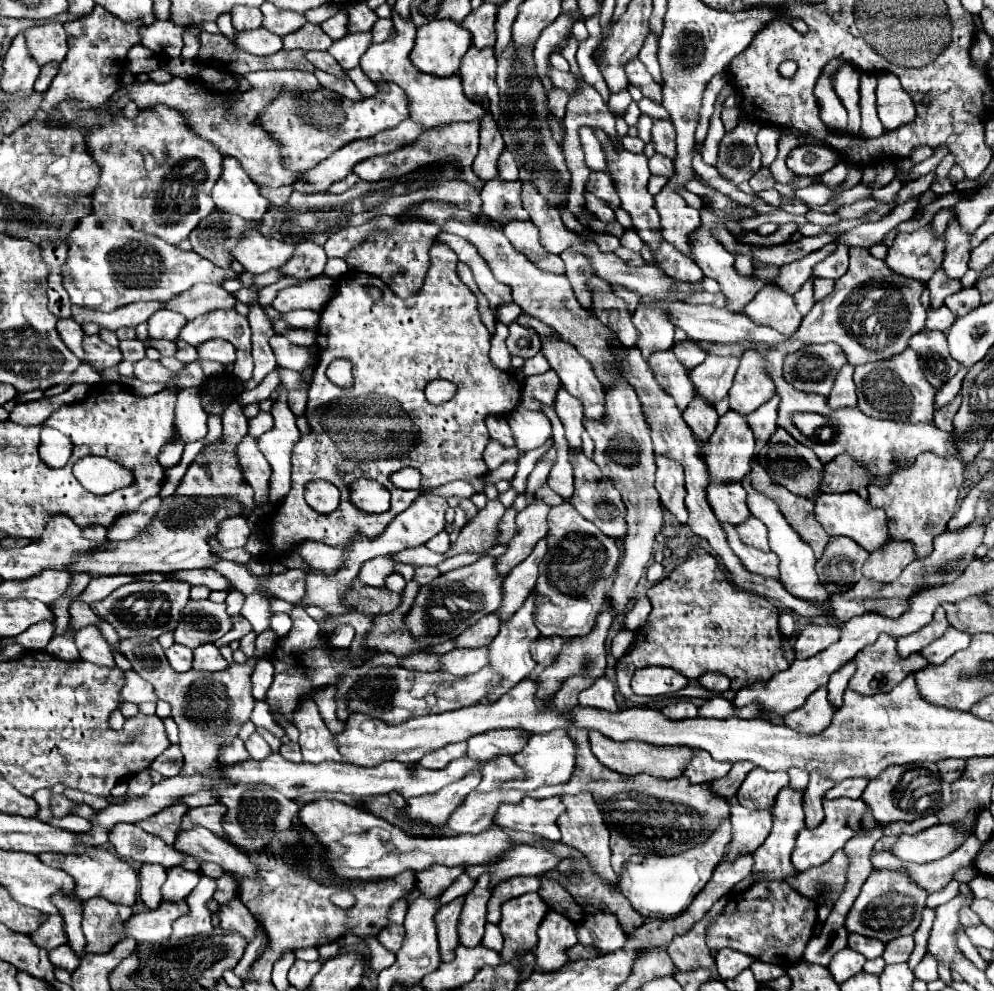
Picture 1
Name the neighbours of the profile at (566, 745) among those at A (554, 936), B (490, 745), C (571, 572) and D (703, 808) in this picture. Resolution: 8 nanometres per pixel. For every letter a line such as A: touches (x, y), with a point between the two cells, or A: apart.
A: apart
B: touches (522, 747)
C: apart
D: touches (575, 759)

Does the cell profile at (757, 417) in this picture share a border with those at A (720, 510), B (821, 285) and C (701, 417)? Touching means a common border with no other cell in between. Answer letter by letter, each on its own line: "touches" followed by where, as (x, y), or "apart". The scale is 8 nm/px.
A: apart
B: apart
C: apart

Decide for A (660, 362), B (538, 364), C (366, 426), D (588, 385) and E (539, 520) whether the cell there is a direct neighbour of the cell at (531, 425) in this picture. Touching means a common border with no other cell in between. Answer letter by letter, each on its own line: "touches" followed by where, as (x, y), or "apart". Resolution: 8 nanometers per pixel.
A: apart
B: apart
C: touches (513, 408)
D: apart
E: apart

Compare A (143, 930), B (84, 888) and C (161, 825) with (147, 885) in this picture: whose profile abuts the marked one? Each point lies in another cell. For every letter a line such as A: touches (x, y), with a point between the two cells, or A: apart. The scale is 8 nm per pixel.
A: touches (158, 906)
B: touches (138, 882)
C: apart

